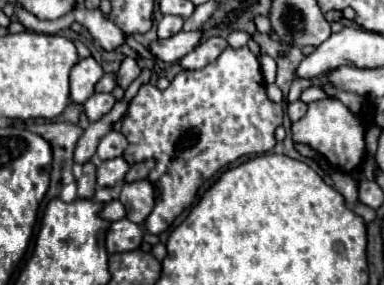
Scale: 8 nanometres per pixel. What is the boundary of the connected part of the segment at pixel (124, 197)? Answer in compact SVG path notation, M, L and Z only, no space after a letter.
M143 179L143 181L137 181L137 183L125 183L119 199L127 209L127 217L133 223L141 225L147 219L147 215L151 213L153 203L155 203L153 183L149 179Z

